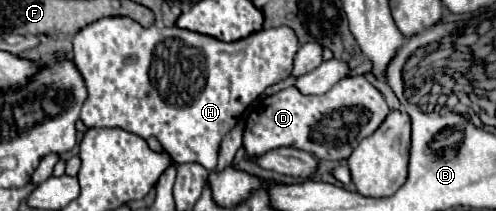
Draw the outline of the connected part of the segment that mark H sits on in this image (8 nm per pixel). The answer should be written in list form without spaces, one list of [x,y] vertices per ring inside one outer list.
[[[123,16],[101,18],[79,30],[73,38],[75,66],[87,86],[81,120],[87,128],[121,128],[143,140],[155,136],[177,164],[199,162],[211,172],[217,166],[217,152],[223,136],[267,86],[291,74],[297,50],[299,42],[289,26],[259,30],[237,42],[221,42],[213,36],[177,26],[159,28],[153,24],[143,28],[139,22]]]

